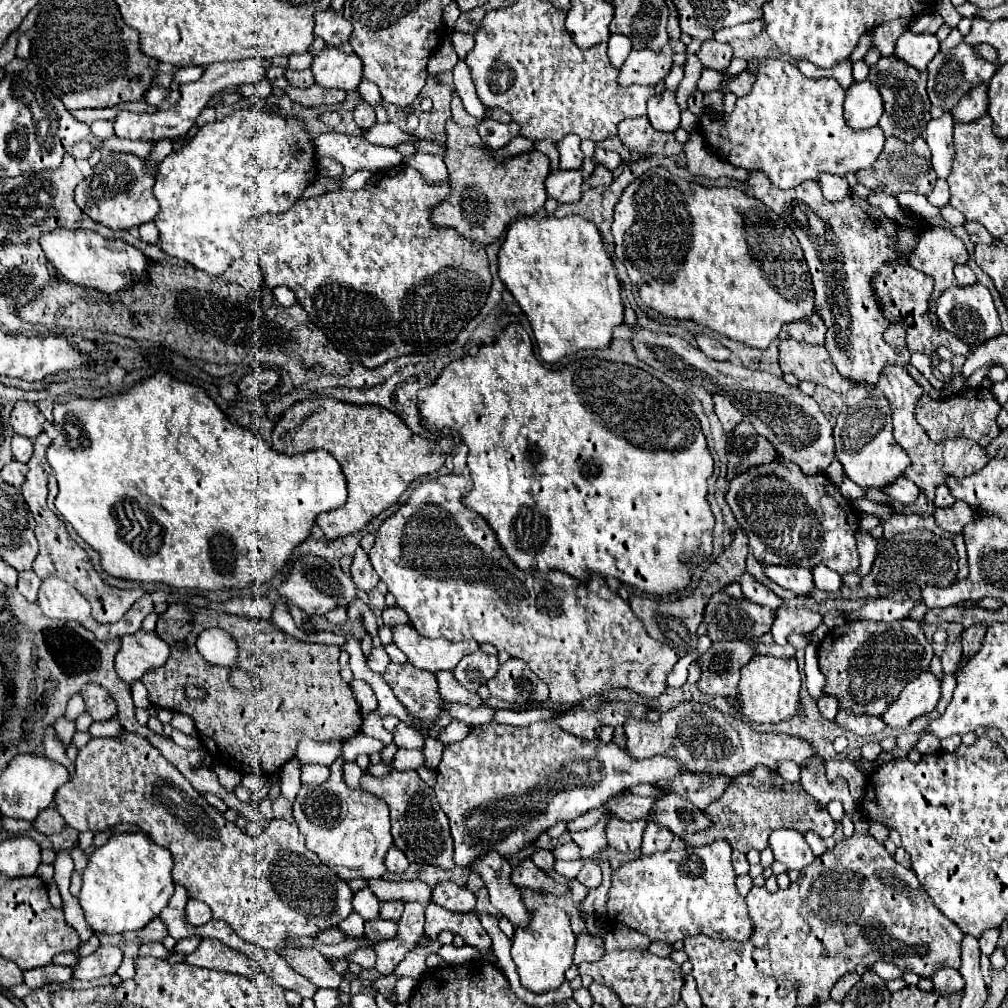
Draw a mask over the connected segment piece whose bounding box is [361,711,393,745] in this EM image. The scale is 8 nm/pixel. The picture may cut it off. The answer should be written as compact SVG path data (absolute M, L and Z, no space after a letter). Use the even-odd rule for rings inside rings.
M375 711L363 715L363 724L361 731L368 736L381 739L384 745L389 745L389 743L393 741L393 735L391 735L389 731L385 731L382 719Z

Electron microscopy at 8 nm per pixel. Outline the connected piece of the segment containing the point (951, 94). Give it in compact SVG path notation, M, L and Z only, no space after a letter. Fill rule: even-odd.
M959 43L955 49L947 51L947 53L937 53L931 61L931 65L927 65L927 73L929 73L929 81L927 81L927 93L933 105L943 107L945 111L955 107L955 103L959 103L959 99L969 93L971 89L975 89L979 83L989 83L989 79L993 77L997 65L981 59L979 55L975 55L973 47L969 47L967 43Z

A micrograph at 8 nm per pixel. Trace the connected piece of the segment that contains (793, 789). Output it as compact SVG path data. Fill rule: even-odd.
M757 765L753 771L733 777L723 797L709 803L703 813L709 817L711 827L693 835L681 835L681 841L685 845L699 847L711 843L711 839L715 839L717 835L729 841L733 849L747 853L751 849L763 851L767 847L771 831L781 827L795 829L801 833L813 831L821 839L827 839L835 833L835 821L831 819L827 807L819 805L819 801L815 801L809 793L805 793L805 789L799 783L789 783L781 779L779 773L773 773L771 769L767 769L767 765Z

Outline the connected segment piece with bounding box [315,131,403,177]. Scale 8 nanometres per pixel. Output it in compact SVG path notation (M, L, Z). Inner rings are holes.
M323 133L315 139L317 157L333 157L345 167L345 177L359 169L389 169L403 161L403 155L395 147L383 147L369 143L363 137L351 137L343 133Z

